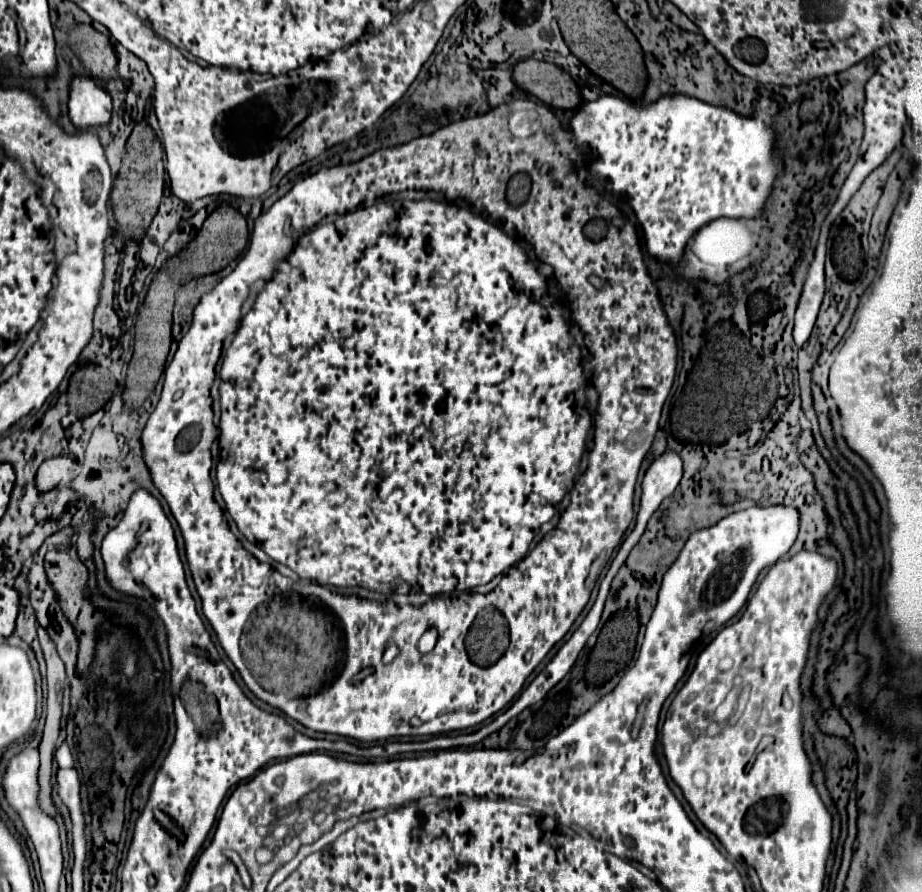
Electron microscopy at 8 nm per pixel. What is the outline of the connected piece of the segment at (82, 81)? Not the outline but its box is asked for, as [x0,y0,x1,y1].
[69,76,111,128]

